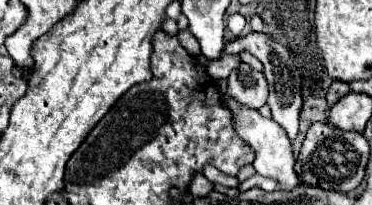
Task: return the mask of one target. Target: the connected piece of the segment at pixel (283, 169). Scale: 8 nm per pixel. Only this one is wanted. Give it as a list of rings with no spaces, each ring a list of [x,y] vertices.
[[[215,79],[217,81],[217,87],[221,91],[221,99],[223,103],[231,109],[231,115],[233,115],[233,127],[237,131],[237,135],[249,143],[249,147],[255,151],[255,161],[253,161],[253,167],[259,175],[263,177],[273,177],[279,181],[279,189],[293,189],[295,185],[301,183],[301,179],[297,177],[297,173],[293,171],[293,149],[291,149],[291,141],[287,139],[285,131],[279,127],[279,123],[275,123],[273,119],[265,119],[259,115],[257,109],[251,109],[251,107],[243,107],[241,103],[237,103],[231,95],[229,95],[229,89],[227,89],[227,79]]]

